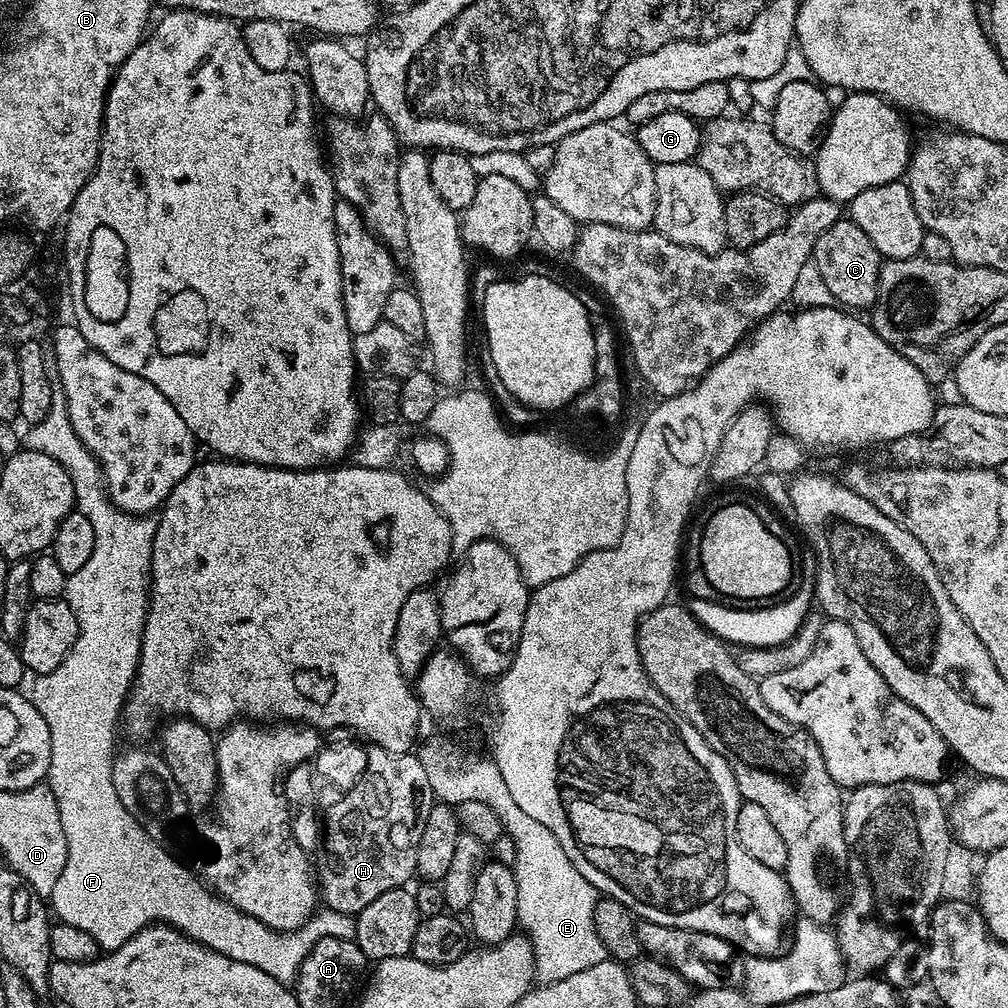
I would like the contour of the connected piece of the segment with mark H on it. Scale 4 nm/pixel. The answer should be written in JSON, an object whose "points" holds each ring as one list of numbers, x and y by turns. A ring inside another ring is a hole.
{"points":[[375,746,369,747,368,761,366,762,365,773,362,774,360,781,350,790,345,791,340,797,328,808,328,817,322,820,322,848,328,853,324,856,324,865,318,868,318,896,321,901,329,909,340,911,344,915,355,917,366,906,370,906,370,902,374,902,374,898,379,898,382,894,386,894,386,890,394,890,395,888,405,887,411,876,417,875,416,859,418,858,418,838,422,838,422,826,426,826,426,814,430,814,434,803,434,795,430,788,429,779,426,778,425,767,419,762,419,758,415,751,403,752,402,754,394,754,385,748]]}

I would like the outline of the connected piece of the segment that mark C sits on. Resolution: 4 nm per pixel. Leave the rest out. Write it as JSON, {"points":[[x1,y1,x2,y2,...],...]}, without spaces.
{"points":[[841,218,820,235,812,251,811,263,814,268,816,264,816,272,825,290,836,299,833,301,837,305,848,310,868,310,876,303,882,257,874,242,866,238,862,226,855,224,851,218]]}

